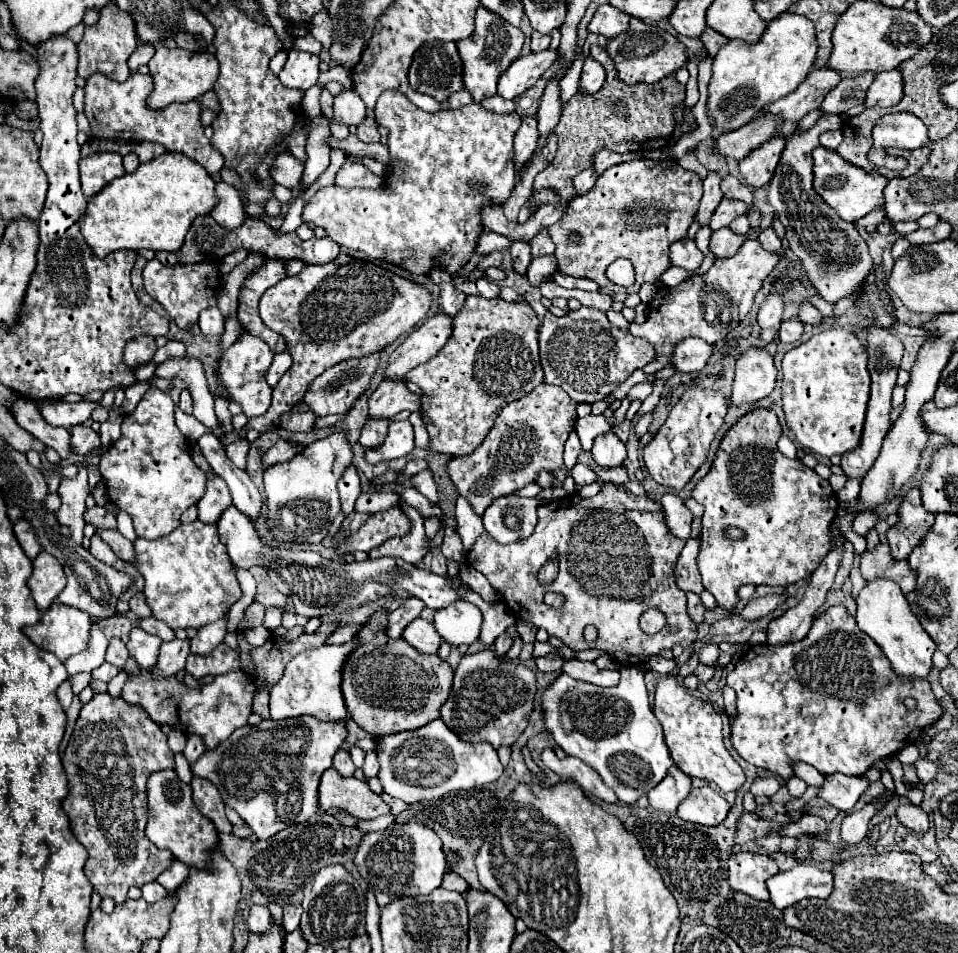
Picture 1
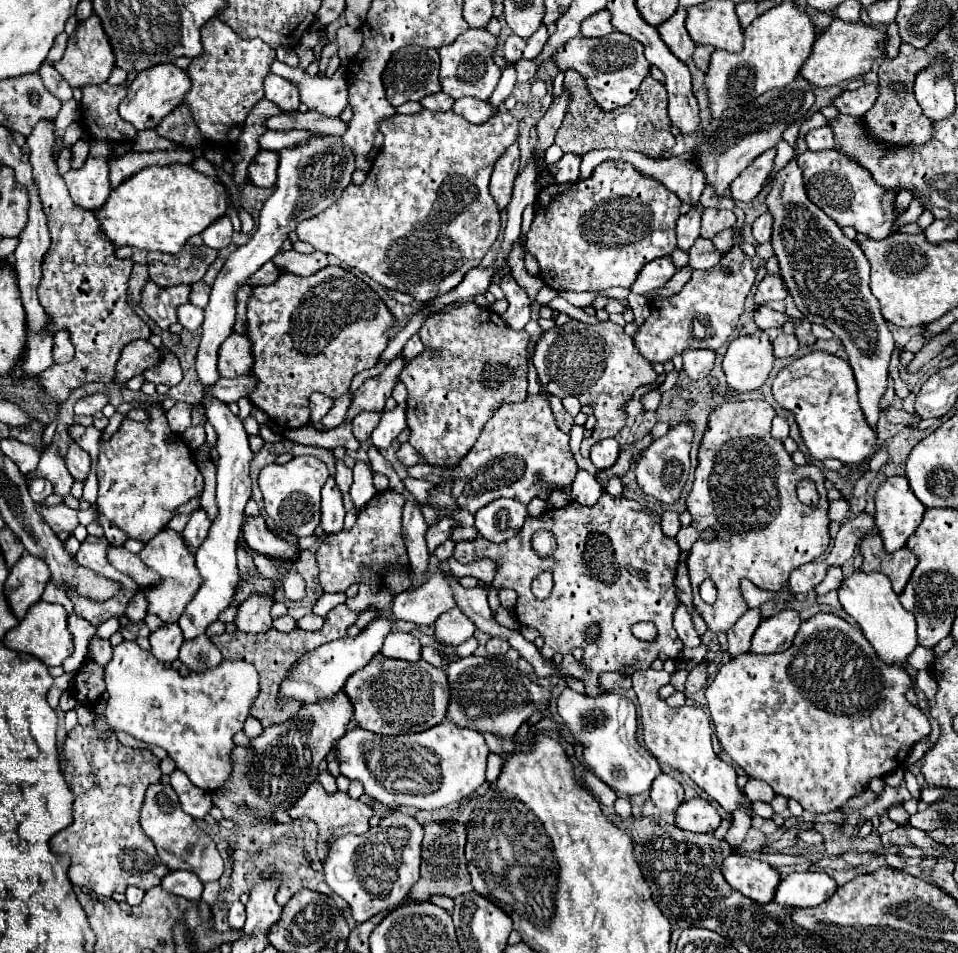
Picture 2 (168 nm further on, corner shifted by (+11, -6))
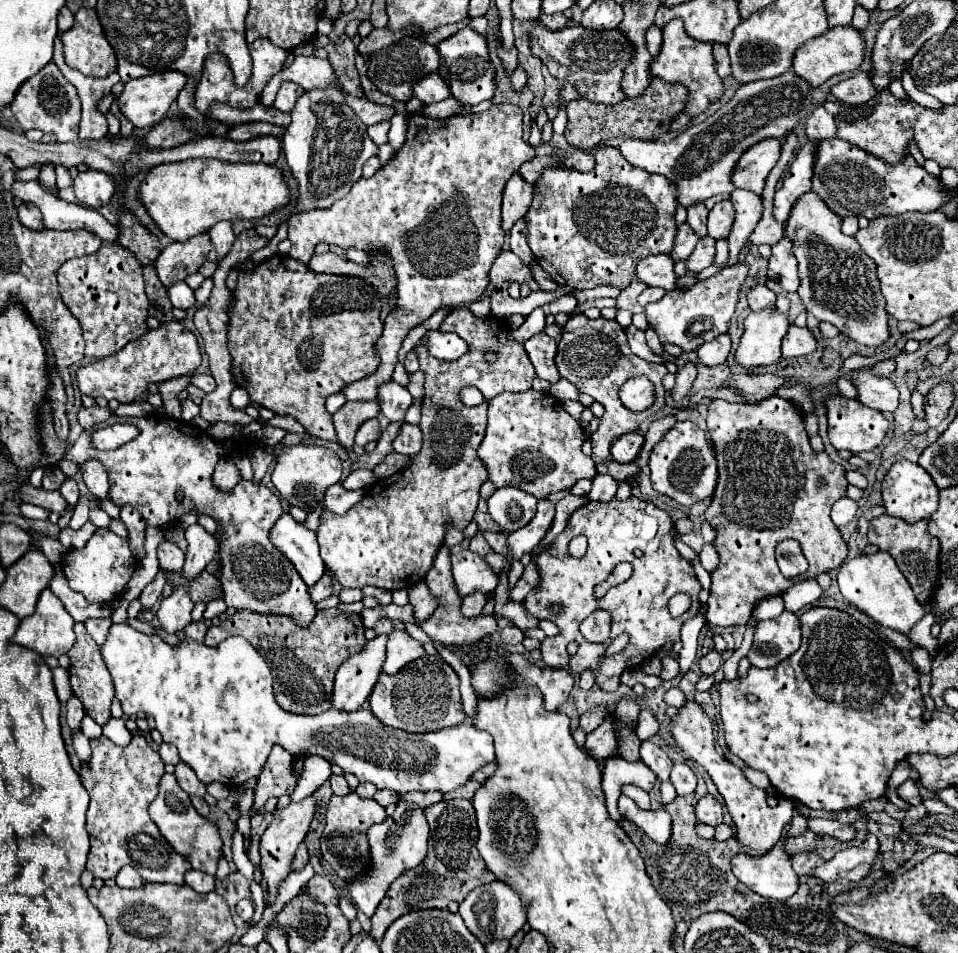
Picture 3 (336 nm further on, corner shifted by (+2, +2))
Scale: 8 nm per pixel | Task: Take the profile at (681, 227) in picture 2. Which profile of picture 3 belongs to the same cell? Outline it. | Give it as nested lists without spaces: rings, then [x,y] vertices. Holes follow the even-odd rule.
[[[683,223],[683,225],[679,225],[677,237],[675,237],[675,247],[673,247],[673,251],[671,251],[669,255],[671,255],[675,261],[687,259],[689,253],[693,253],[697,241],[699,241],[697,233],[693,233],[693,229],[689,229],[689,225]]]

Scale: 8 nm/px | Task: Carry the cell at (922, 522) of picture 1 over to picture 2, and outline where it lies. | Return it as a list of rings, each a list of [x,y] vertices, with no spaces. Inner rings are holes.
[[[888,477],[876,491],[874,521],[884,539],[884,547],[896,551],[906,545],[908,537],[918,529],[924,505],[914,497],[906,477]]]

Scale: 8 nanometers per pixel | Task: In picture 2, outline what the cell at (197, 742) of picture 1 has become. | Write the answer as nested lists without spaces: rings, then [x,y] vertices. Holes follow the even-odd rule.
[[[178,769],[172,771],[170,785],[178,793],[178,799],[180,799],[182,809],[188,815],[192,815],[194,819],[202,819],[212,809],[210,793],[204,793],[202,789],[196,789],[196,785],[192,785],[188,781],[188,777],[184,773],[180,773]]]

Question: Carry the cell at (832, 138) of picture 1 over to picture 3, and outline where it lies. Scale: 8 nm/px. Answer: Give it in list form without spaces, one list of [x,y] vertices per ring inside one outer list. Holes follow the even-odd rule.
[[[817,107],[811,117],[807,119],[807,137],[809,141],[819,141],[819,139],[831,139],[837,133],[833,115],[829,115],[823,107]]]

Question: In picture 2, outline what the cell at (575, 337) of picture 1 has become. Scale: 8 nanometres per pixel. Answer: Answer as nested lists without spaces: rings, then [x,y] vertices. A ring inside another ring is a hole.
[[[572,319],[562,327],[554,327],[542,333],[532,359],[538,371],[538,379],[548,393],[560,399],[578,395],[582,405],[592,405],[594,417],[598,421],[592,435],[581,443],[582,457],[590,457],[590,447],[594,443],[616,437],[620,433],[620,429],[626,425],[624,405],[634,397],[638,387],[658,379],[658,373],[652,369],[650,361],[640,357],[632,337],[628,337],[624,329],[612,321],[590,325]]]

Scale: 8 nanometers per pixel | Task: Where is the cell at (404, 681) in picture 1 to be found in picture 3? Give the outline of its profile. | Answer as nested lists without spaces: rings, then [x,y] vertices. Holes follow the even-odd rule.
[[[425,655],[405,665],[405,669],[401,669],[401,673],[395,673],[393,677],[381,673],[369,697],[369,707],[373,715],[381,719],[385,725],[409,733],[439,731],[465,721],[461,695],[459,695],[459,677],[451,669],[451,665],[445,663],[439,655],[433,657]]]

